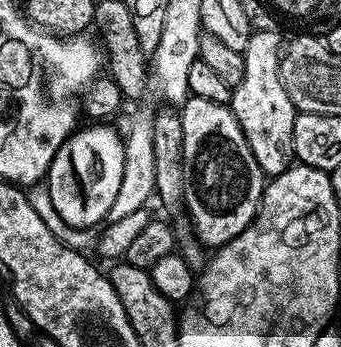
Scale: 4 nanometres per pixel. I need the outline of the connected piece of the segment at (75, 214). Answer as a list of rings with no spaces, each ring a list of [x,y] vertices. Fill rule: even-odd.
[[[84,127],[66,139],[51,161],[47,190],[51,205],[55,205],[55,213],[59,213],[67,225],[78,229],[93,229],[96,228],[96,223],[104,224],[109,219],[109,210],[119,197],[125,145],[122,136],[117,136],[109,127]]]

